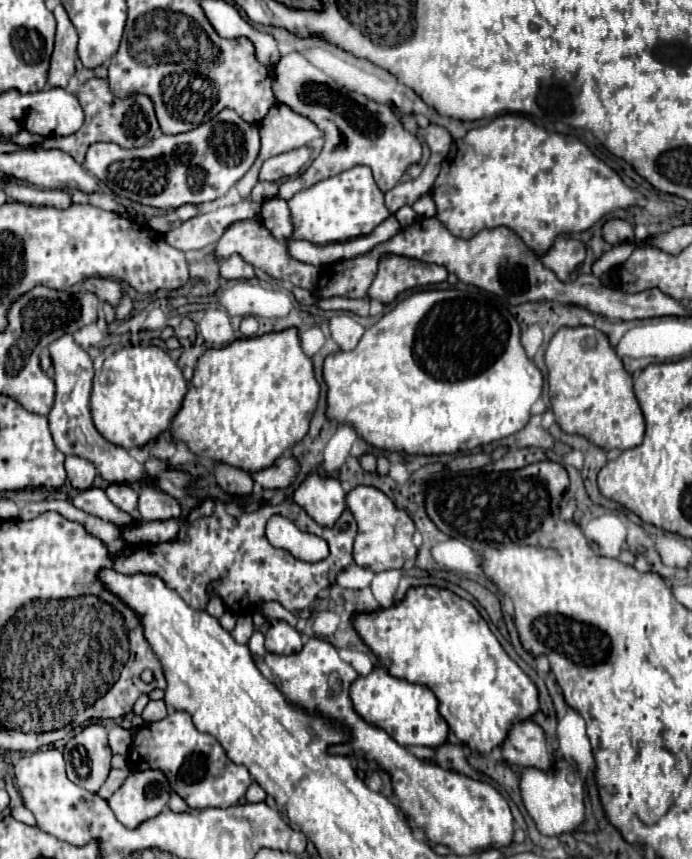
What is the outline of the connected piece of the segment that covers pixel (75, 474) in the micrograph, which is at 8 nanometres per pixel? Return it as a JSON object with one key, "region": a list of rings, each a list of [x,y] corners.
{"region":[[[66,456],[64,468],[66,468],[70,484],[76,490],[88,490],[92,486],[92,480],[96,478],[94,464],[84,460],[84,458],[80,458],[80,456]]]}

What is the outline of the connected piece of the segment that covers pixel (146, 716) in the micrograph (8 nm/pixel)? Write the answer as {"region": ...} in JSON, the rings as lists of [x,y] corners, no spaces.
{"region":[[[150,700],[146,704],[146,708],[142,710],[142,720],[144,722],[156,722],[156,720],[162,720],[166,716],[166,704],[164,700]]]}

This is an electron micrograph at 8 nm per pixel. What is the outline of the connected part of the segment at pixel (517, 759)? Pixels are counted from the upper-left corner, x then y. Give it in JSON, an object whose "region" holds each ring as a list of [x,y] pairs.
{"region":[[[532,720],[514,722],[500,748],[506,762],[524,768],[538,768],[550,772],[556,760],[554,752],[546,746],[544,730]]]}

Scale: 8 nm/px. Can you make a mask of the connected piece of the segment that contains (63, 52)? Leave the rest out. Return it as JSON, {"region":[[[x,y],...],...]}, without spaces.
{"region":[[[60,2],[54,8],[54,16],[56,16],[58,26],[56,26],[56,46],[52,52],[52,64],[50,64],[50,72],[48,72],[48,86],[66,88],[68,80],[76,72],[78,34]]]}

